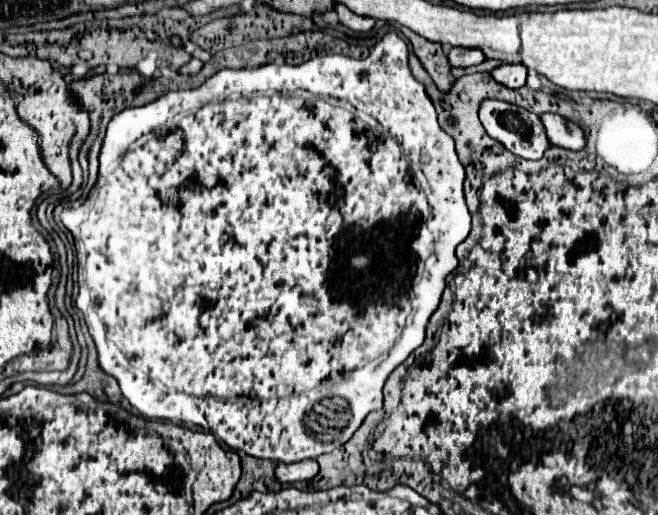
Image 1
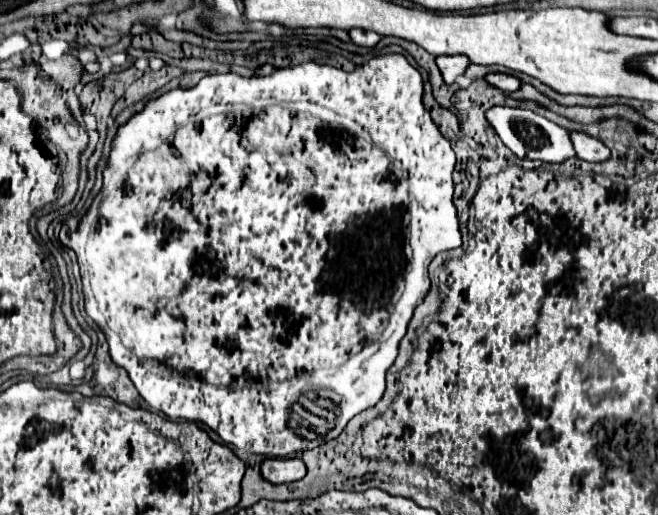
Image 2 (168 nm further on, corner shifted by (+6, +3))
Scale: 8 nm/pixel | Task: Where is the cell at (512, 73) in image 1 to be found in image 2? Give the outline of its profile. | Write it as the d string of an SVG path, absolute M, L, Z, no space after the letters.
M488 73L484 77L484 81L488 81L488 85L500 89L500 91L518 91L520 81L512 75L504 75L504 73Z

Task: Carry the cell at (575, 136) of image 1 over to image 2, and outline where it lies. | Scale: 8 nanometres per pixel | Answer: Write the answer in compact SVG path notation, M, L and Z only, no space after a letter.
M570 133L572 137L572 143L576 145L576 155L584 161L590 161L590 163L602 163L602 161L608 161L610 159L610 151L604 143L600 143L598 139L592 139L588 137L586 133Z

